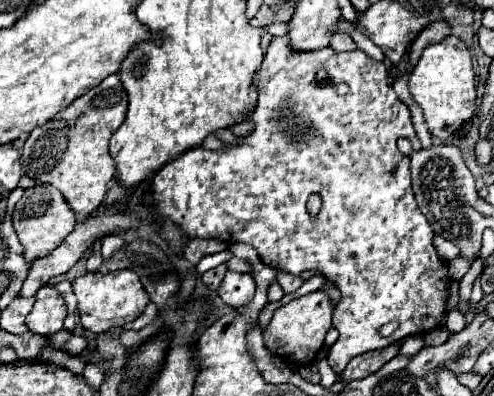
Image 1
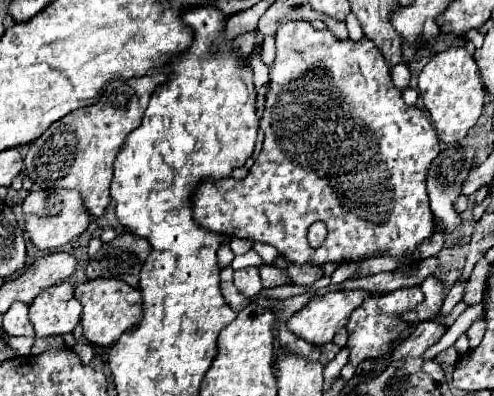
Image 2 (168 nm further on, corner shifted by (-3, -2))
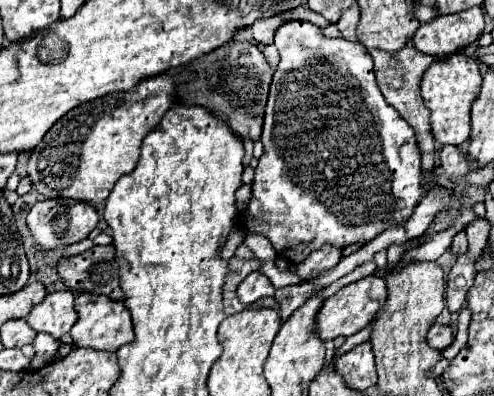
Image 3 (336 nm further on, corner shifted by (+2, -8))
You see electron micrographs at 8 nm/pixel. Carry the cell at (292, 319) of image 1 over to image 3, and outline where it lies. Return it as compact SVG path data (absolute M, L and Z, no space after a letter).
M375 274L341 288L335 296L325 300L325 304L321 306L321 310L317 314L317 332L319 332L321 340L333 340L337 336L351 336L355 332L363 330L373 320L377 310L385 304L385 298L387 298L385 280Z

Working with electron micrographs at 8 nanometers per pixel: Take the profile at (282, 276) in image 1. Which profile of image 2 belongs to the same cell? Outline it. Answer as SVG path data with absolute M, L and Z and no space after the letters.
M290 264L286 268L286 272L294 284L304 286L304 288L310 288L318 278L322 278L322 270L318 266L294 266L294 264Z

